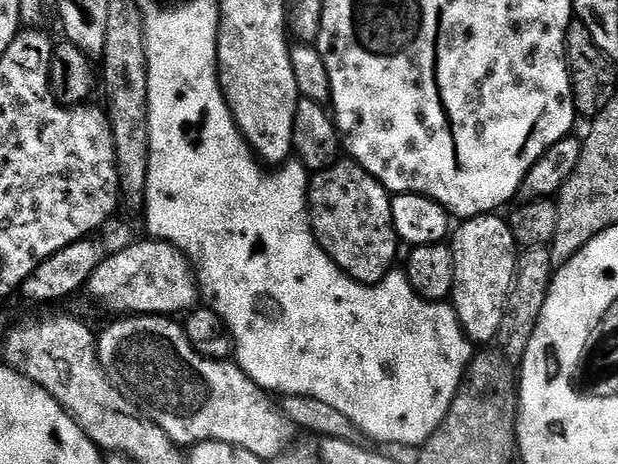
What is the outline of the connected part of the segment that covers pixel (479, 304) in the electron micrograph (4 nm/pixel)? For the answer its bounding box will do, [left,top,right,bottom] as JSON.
[451,215,519,347]

